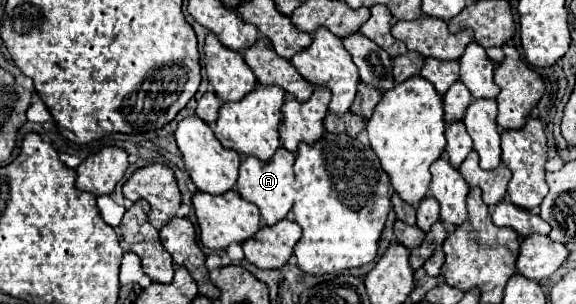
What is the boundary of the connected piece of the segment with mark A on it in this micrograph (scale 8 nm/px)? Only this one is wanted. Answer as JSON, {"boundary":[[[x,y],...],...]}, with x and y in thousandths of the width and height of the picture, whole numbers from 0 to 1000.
{"boundary":[[[483,484],[469,530],[451,530],[451,523],[441,523],[438,510],[431,510],[417,536],[417,576],[413,576],[413,595],[410,595],[410,628],[451,688],[451,720],[455,720],[458,740],[483,734],[507,688],[507,655],[510,655],[507,543],[510,543],[510,503],[497,497],[493,484]]]}

